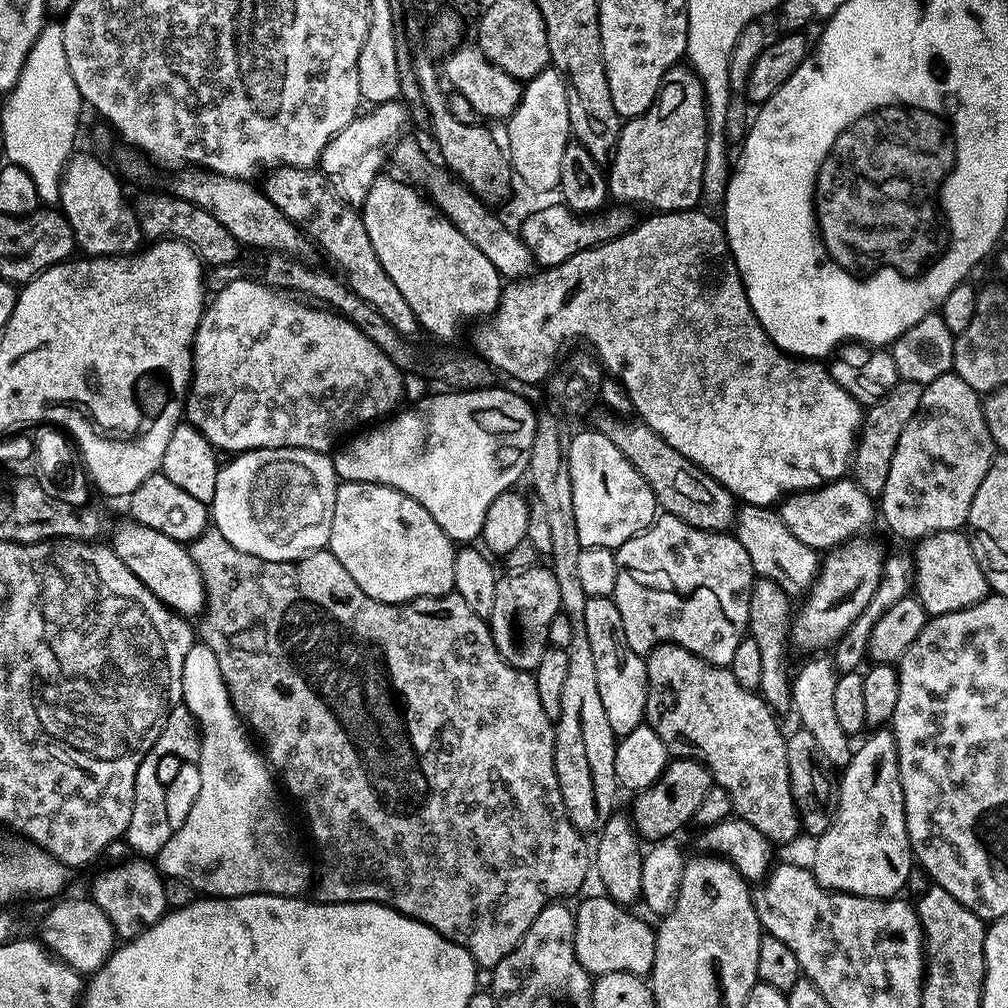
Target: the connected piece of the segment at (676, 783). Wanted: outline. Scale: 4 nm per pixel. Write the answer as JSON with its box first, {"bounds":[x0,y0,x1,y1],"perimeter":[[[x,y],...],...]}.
{"bounds":[630,759,714,842],"perimeter":[[[673,759],[656,782],[635,793],[636,801],[632,804],[630,819],[637,837],[648,842],[667,840],[675,837],[679,828],[684,828],[695,821],[698,806],[702,806],[702,798],[714,787],[712,771],[707,764],[698,760]]]}

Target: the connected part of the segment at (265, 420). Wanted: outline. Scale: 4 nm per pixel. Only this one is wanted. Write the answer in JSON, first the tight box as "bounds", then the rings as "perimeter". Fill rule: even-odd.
{"bounds":[186,278,401,454],"perimeter":[[[241,278],[223,285],[205,307],[192,340],[191,380],[186,393],[192,402],[192,419],[188,423],[200,420],[204,428],[232,428],[232,432],[212,432],[210,443],[220,440],[220,444],[228,444],[228,454],[259,448],[301,448],[327,453],[339,436],[347,437],[353,430],[379,421],[401,407],[401,369],[354,322],[257,280]]]}

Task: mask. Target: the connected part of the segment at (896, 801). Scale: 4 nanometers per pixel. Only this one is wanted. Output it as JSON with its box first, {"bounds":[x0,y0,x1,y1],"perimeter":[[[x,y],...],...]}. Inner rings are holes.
{"bounds":[810,730,914,900],"perimeter":[[[876,730],[864,745],[852,753],[852,760],[843,769],[841,780],[838,780],[838,799],[831,826],[820,836],[815,837],[816,849],[812,852],[810,867],[816,875],[820,887],[829,892],[845,892],[851,896],[891,900],[899,897],[914,869],[912,843],[906,830],[904,813],[904,795],[900,781],[900,767],[896,753],[896,739],[891,731]]]}

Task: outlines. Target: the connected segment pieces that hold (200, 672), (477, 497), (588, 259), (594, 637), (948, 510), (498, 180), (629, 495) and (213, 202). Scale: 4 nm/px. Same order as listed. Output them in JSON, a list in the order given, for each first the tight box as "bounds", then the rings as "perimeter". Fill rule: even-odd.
[{"bounds":[158,642,293,898],"perimeter":[[[203,642],[193,643],[192,649],[186,654],[186,662],[182,666],[182,694],[182,703],[189,708],[200,728],[201,752],[198,763],[202,774],[202,790],[198,790],[198,802],[194,802],[190,814],[186,814],[186,822],[173,831],[159,852],[158,867],[161,873],[168,878],[173,876],[176,880],[185,880],[190,887],[200,891],[197,893],[208,898],[253,896],[258,894],[256,888],[268,888],[266,894],[271,896],[292,896],[292,876],[288,876],[284,862],[289,861],[293,853],[280,852],[280,842],[289,839],[290,828],[288,824],[280,828],[280,823],[286,820],[286,813],[280,809],[281,789],[277,777],[232,703],[232,696],[218,666],[218,658],[214,658],[208,645]]]},{"bounds":[332,386,538,542],"perimeter":[[[499,386],[476,388],[472,392],[443,391],[437,396],[428,394],[423,400],[408,406],[408,409],[405,407],[389,415],[383,422],[364,430],[369,432],[356,434],[361,436],[353,435],[344,449],[332,456],[332,465],[341,481],[390,486],[414,498],[414,502],[426,509],[430,518],[442,526],[444,533],[453,542],[472,542],[479,537],[482,522],[486,522],[486,510],[490,510],[490,502],[494,502],[498,494],[519,485],[516,483],[520,475],[523,477],[529,471],[538,412],[518,393],[507,392]]]},{"bounds":[472,210,862,508],"perimeter":[[[689,210],[657,211],[649,220],[639,224],[640,221],[621,236],[607,240],[605,244],[582,250],[566,258],[566,262],[539,271],[538,276],[532,274],[509,283],[500,293],[500,305],[496,307],[496,311],[483,322],[477,323],[480,325],[472,336],[473,342],[476,343],[475,355],[485,360],[497,373],[505,372],[524,384],[536,384],[551,374],[552,367],[556,364],[556,355],[567,340],[585,340],[600,355],[601,362],[613,372],[609,373],[618,378],[618,383],[627,390],[628,397],[632,399],[632,412],[643,420],[646,426],[650,426],[650,430],[666,438],[666,442],[670,442],[670,446],[674,446],[678,454],[686,454],[690,462],[694,462],[703,472],[710,474],[710,478],[714,478],[727,492],[731,492],[737,501],[745,504],[757,504],[759,508],[767,508],[793,492],[811,492],[824,484],[841,479],[849,471],[858,443],[862,427],[862,405],[845,388],[838,386],[831,371],[825,365],[823,368],[823,363],[789,356],[766,334],[748,301],[740,271],[724,233],[723,223],[715,216],[707,216],[702,210]]]},{"bounds":[586,596,648,736],"perimeter":[[[589,596],[586,600],[586,634],[590,634],[590,650],[594,653],[594,670],[598,670],[598,694],[610,722],[610,730],[617,736],[630,734],[645,723],[644,711],[648,697],[648,666],[626,642],[622,630],[622,614],[611,596]]]},{"bounds":[878,371,997,542],"perimeter":[[[954,371],[924,385],[922,402],[918,402],[914,418],[910,418],[906,430],[902,430],[902,438],[898,438],[894,458],[890,458],[884,493],[878,498],[879,511],[880,508],[884,511],[889,530],[916,542],[935,532],[963,529],[968,523],[970,502],[974,502],[974,494],[978,494],[978,486],[982,486],[982,478],[986,478],[986,470],[990,470],[990,462],[997,452],[986,426],[981,393],[968,386]]]},{"bounds":[415,54,514,206],"perimeter":[[[420,54],[415,57],[415,69],[418,86],[421,87],[422,98],[429,112],[428,124],[430,129],[432,128],[437,146],[440,147],[440,156],[445,160],[443,163],[447,171],[459,178],[467,188],[471,188],[472,193],[480,197],[485,204],[495,206],[495,204],[502,203],[512,188],[512,180],[514,184],[514,173],[512,161],[508,159],[507,151],[502,147],[501,141],[499,144],[492,137],[491,130],[483,128],[483,126],[488,127],[483,123],[458,122],[458,118],[450,114],[449,93],[444,92],[445,85],[442,83],[442,76],[437,65],[435,68],[426,57]]]},{"bounds":[567,430,658,550],"perimeter":[[[595,430],[580,432],[567,443],[574,517],[583,547],[615,550],[648,529],[658,515],[658,505],[646,478],[634,470],[622,450]]]},{"bounds":[175,170,314,258],"perimeter":[[[184,170],[176,180],[175,195],[183,200],[194,202],[199,208],[205,208],[234,238],[241,244],[252,248],[269,248],[272,254],[287,253],[292,258],[304,258],[314,245],[303,232],[297,228],[259,187],[254,188],[247,179],[235,180],[233,176],[219,176],[207,170]]]}]

